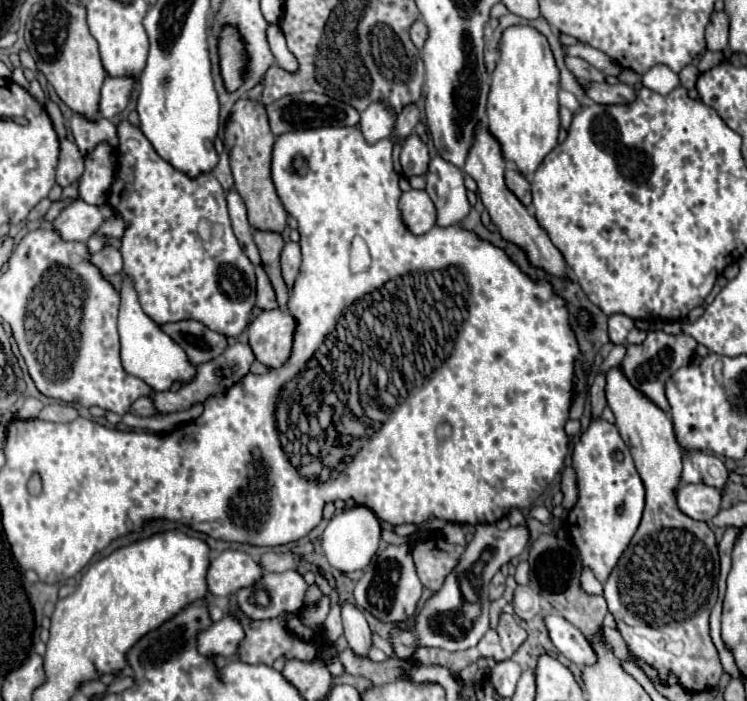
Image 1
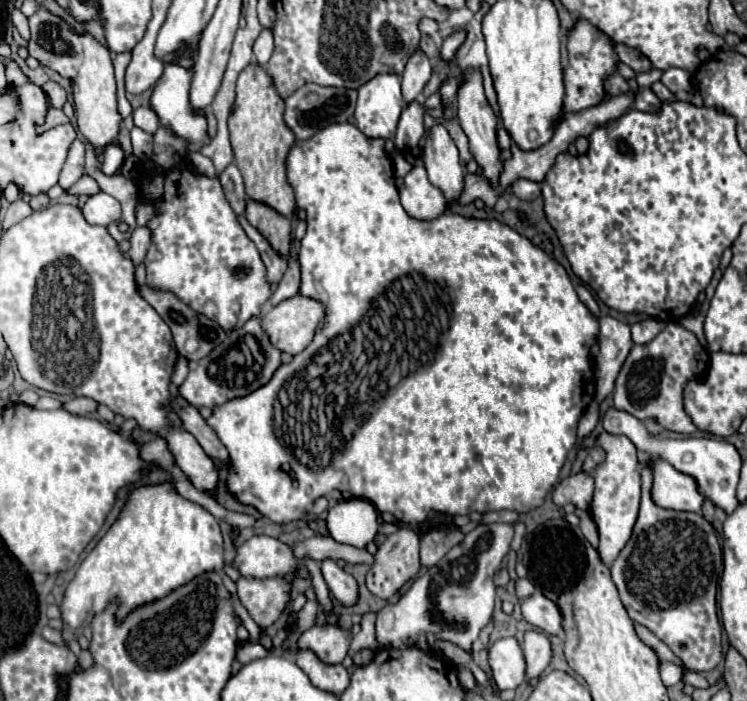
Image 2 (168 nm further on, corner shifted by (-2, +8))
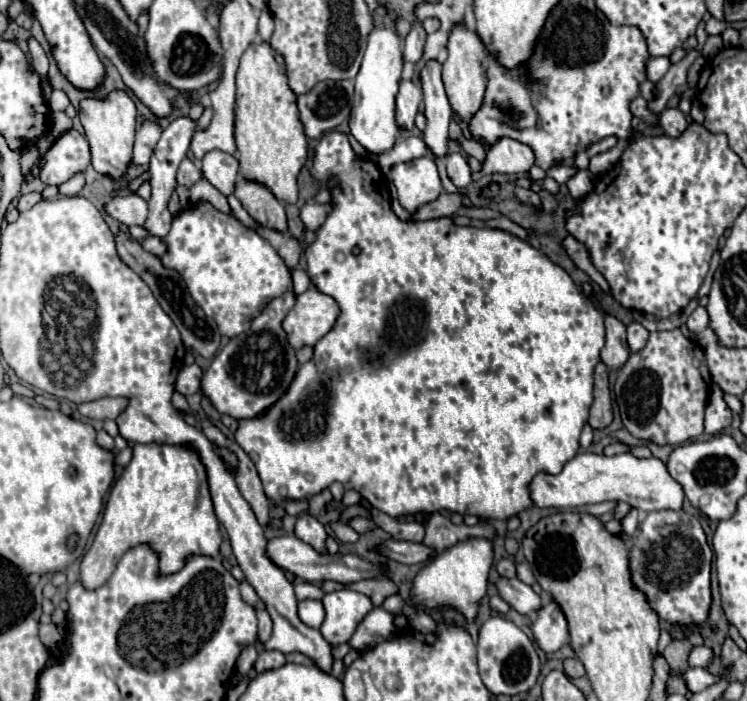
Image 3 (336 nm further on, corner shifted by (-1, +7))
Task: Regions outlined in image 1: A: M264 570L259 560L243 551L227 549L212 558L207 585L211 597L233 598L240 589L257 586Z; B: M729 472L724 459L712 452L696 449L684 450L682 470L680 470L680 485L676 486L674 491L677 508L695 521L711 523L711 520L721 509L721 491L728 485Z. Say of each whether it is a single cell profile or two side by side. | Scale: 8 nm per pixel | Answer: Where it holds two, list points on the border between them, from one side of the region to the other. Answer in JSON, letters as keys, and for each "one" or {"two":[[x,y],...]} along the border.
{"A":"one","B":{"two":[[680,484],[704,483],[720,491]]}}

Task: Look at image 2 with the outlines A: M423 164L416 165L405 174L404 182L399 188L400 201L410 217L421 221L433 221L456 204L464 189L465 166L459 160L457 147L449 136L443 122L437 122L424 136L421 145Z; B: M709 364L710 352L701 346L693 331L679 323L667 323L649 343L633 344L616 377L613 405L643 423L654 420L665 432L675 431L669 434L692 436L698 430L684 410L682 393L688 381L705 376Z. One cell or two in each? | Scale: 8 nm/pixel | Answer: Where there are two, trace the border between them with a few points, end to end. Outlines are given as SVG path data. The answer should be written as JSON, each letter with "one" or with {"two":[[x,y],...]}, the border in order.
{"A":{"two":[[422,165],[428,179],[444,196],[448,206]]},"B":"one"}

